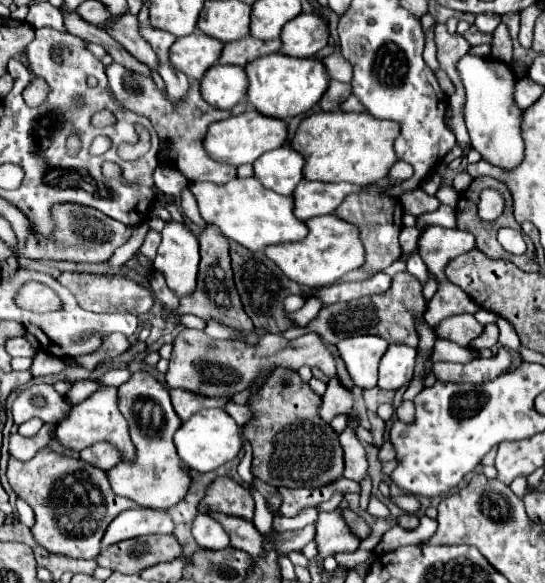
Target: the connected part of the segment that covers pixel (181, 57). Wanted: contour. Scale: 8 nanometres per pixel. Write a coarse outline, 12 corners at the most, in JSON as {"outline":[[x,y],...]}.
{"outline":[[202,32],[174,42],[170,60],[202,78],[224,44]]}

